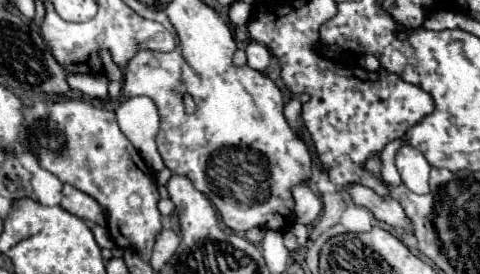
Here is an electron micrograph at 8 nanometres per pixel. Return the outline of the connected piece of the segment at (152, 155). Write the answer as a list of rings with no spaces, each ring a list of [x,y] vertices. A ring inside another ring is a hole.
[[[146,96],[128,98],[116,110],[116,120],[124,136],[134,144],[134,148],[142,154],[142,158],[150,164],[150,168],[154,172],[160,172],[164,168],[164,162],[156,150],[156,134],[160,118],[154,102]]]

